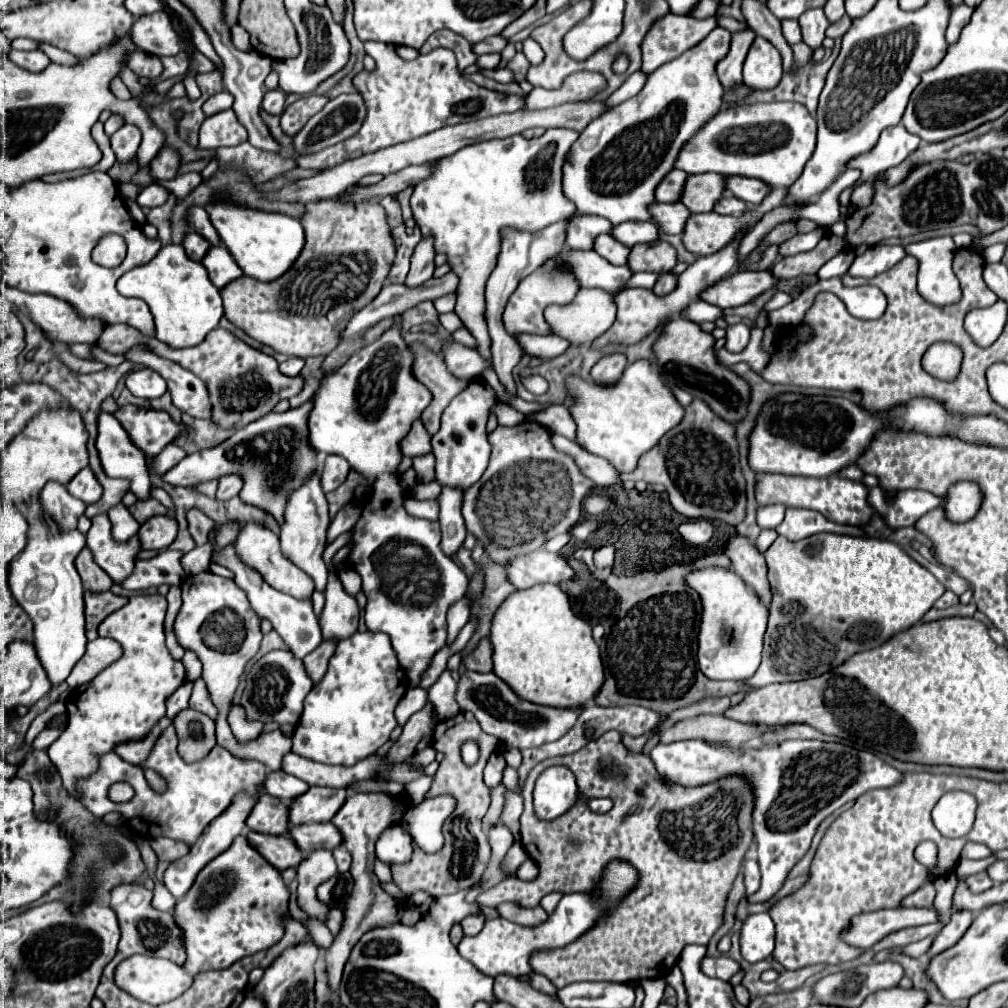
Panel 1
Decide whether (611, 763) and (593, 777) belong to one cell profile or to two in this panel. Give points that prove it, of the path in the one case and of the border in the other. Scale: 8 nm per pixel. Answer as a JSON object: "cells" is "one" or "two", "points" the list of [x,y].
{"cells":"one","points":[[599,768]]}

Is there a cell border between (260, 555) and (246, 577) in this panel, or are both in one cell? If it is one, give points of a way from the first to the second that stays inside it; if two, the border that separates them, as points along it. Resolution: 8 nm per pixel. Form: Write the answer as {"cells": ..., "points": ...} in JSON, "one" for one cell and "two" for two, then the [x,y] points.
{"cells":"two","points":[[235,543],[238,556],[249,567],[255,568],[272,588],[300,600],[311,599]]}

